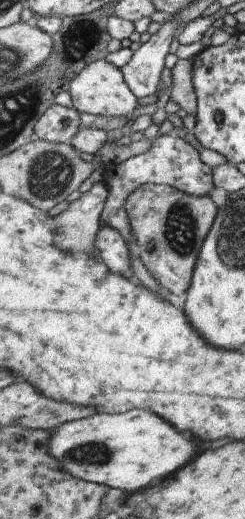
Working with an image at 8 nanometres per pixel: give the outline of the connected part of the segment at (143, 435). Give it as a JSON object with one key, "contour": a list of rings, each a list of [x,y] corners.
{"contour":[[[131,409],[125,413],[107,415],[106,413],[93,414],[89,417],[73,420],[58,425],[49,432],[47,453],[57,461],[57,467],[67,475],[91,483],[113,487],[125,492],[139,491],[149,487],[155,481],[161,481],[181,469],[187,461],[193,459],[197,453],[195,439],[187,433],[179,433],[173,425],[157,417],[147,409]]]}

